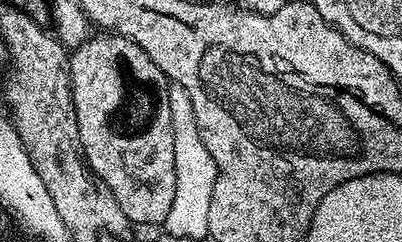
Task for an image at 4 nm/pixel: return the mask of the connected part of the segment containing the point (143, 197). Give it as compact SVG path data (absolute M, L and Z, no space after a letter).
M97 33L86 39L80 47L70 54L69 68L71 69L75 117L79 121L79 141L81 148L85 151L85 159L88 161L90 169L105 182L107 189L111 189L111 193L115 193L115 201L119 201L119 209L123 209L130 224L164 224L167 213L171 213L171 201L175 201L175 133L171 129L170 84L159 69L159 65L155 65L155 61L151 61L151 57L147 57L147 53L143 53L143 49L139 49L139 45L135 45L135 41L116 33Z

